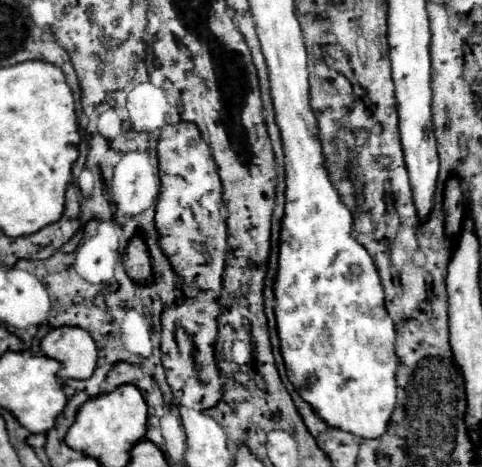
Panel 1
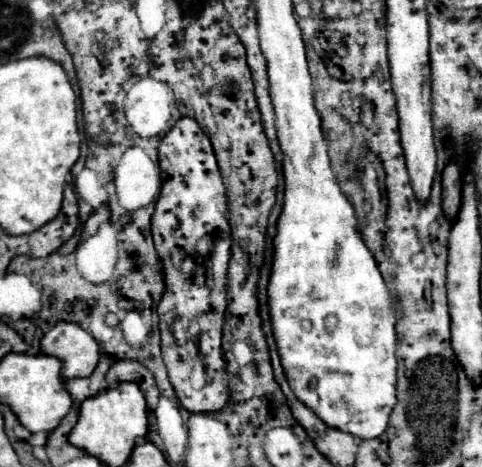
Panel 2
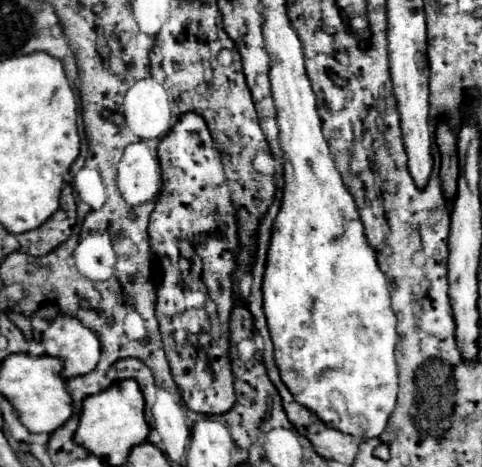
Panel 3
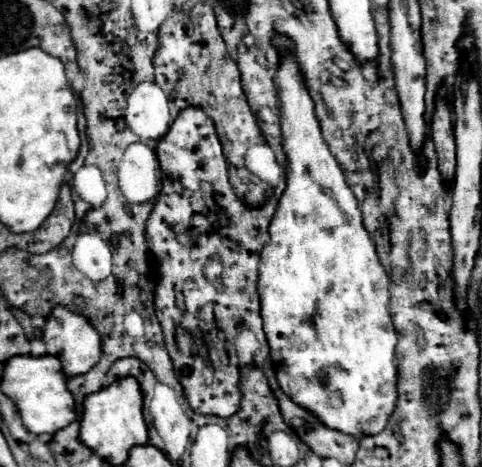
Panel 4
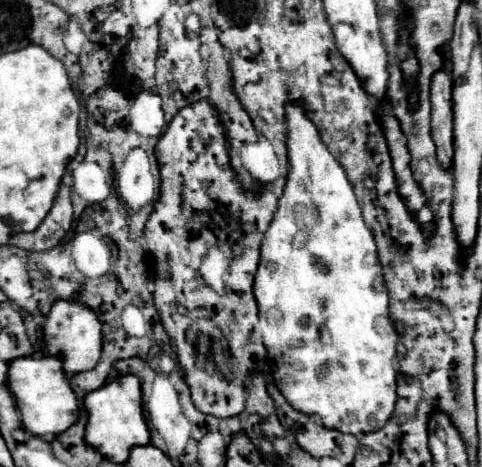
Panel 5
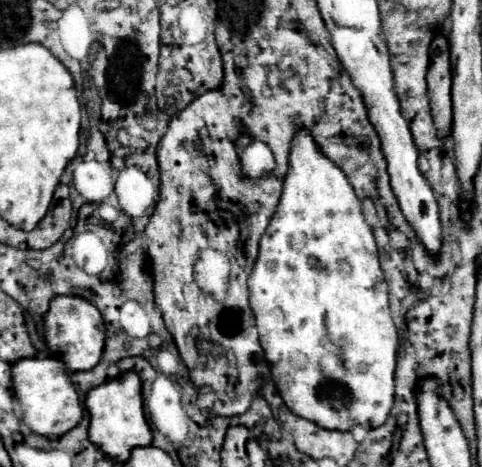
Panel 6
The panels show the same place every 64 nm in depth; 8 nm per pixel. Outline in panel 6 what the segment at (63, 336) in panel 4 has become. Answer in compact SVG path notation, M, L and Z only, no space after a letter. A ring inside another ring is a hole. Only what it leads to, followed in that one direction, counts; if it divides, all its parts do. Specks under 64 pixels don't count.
M64 294L54 296L50 300L50 310L46 312L44 318L44 328L46 328L46 344L50 352L54 352L70 372L92 370L100 362L106 342L106 328L102 314L88 300L78 296L64 296Z

